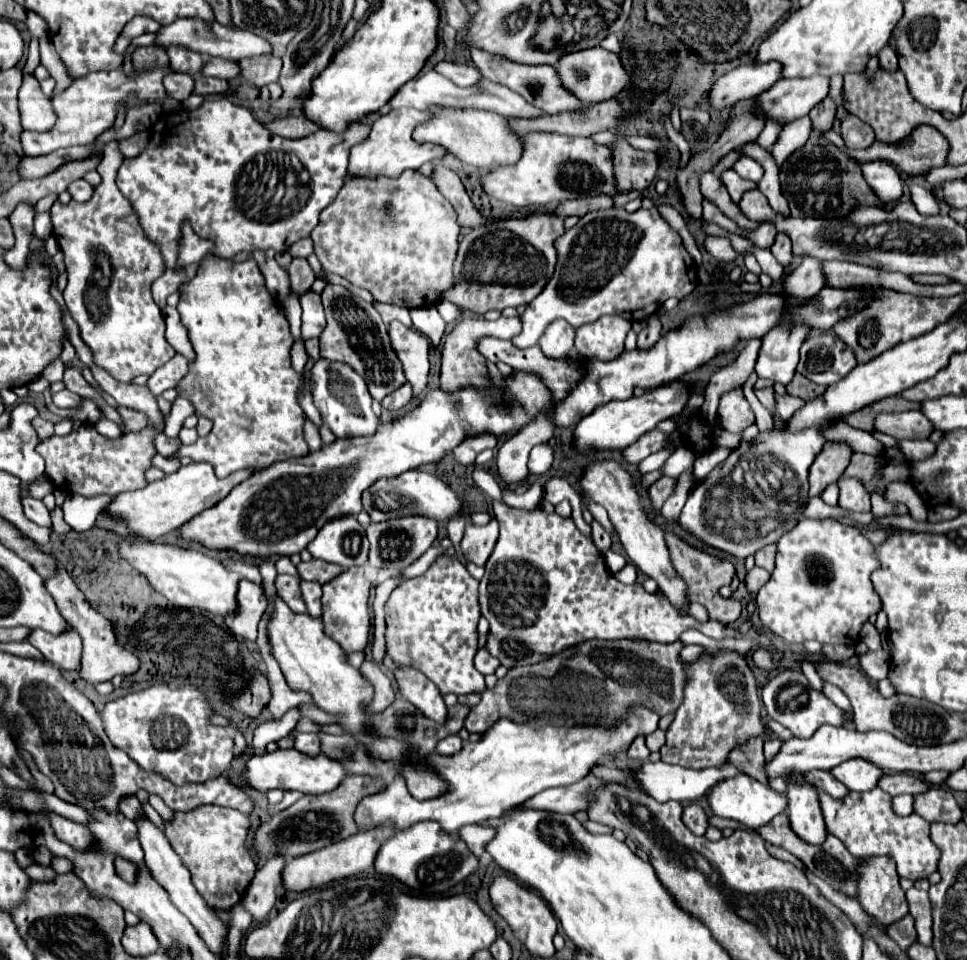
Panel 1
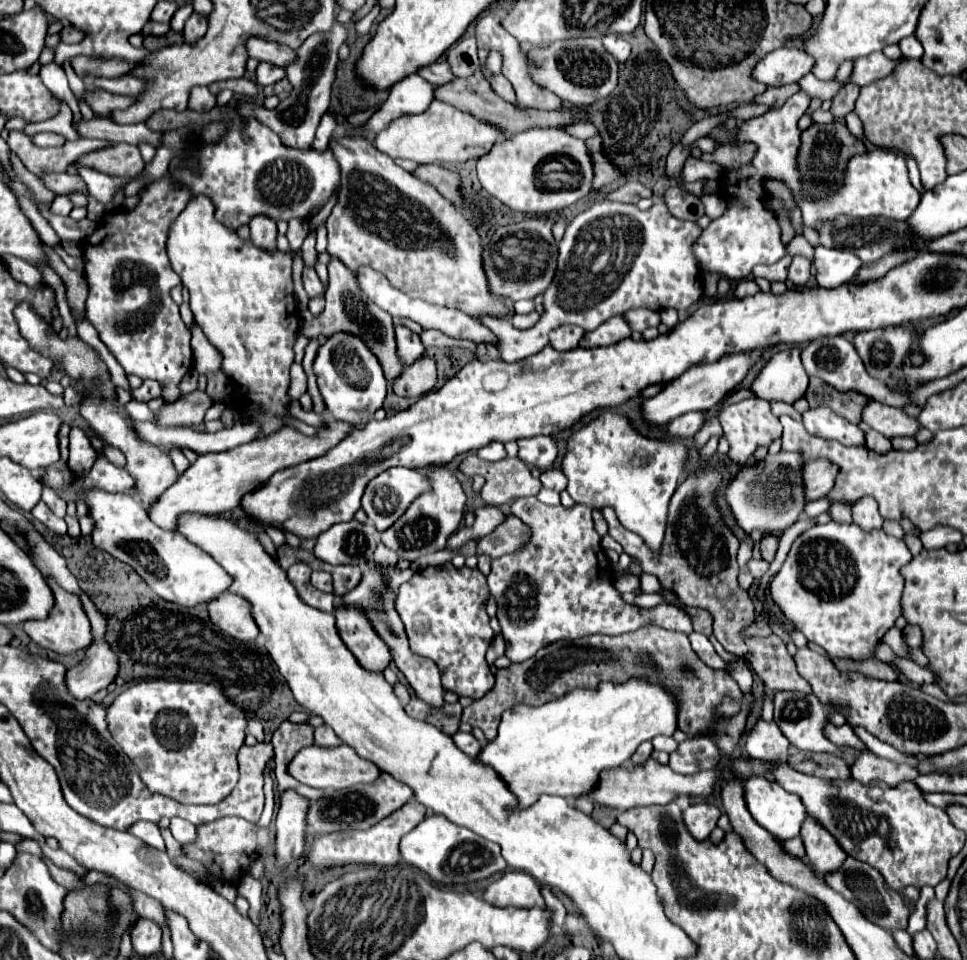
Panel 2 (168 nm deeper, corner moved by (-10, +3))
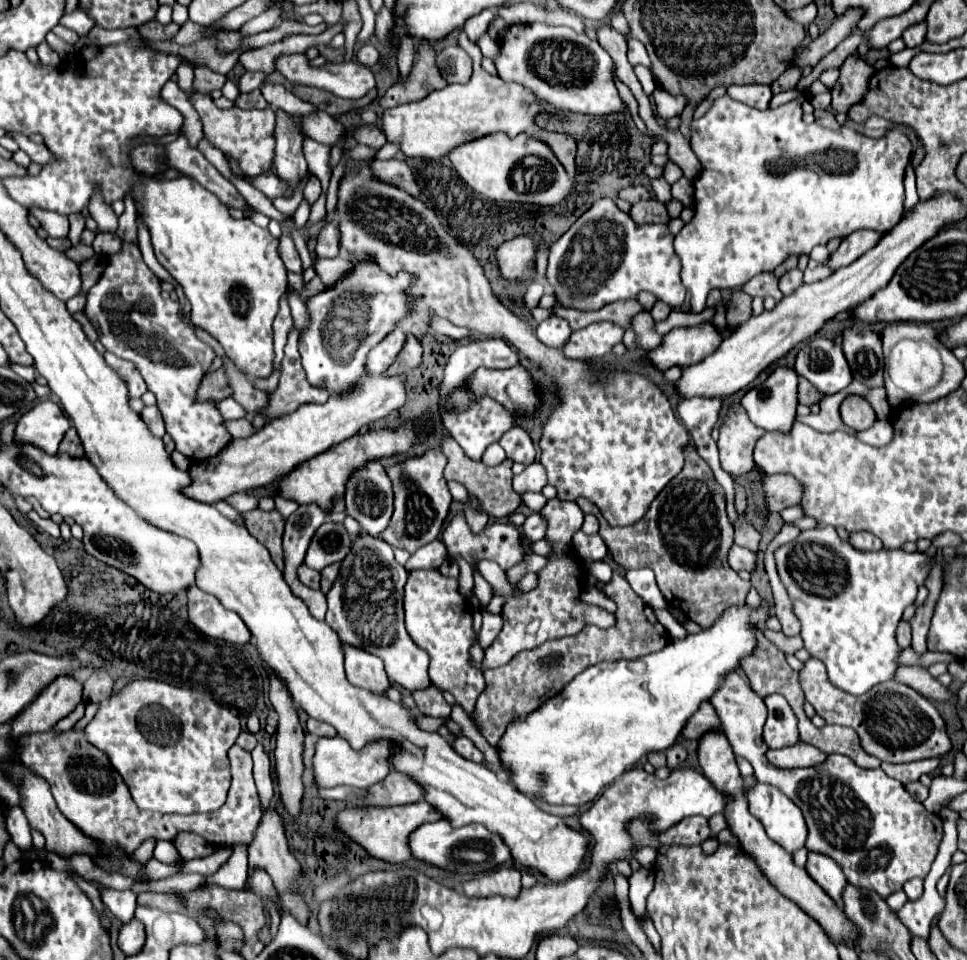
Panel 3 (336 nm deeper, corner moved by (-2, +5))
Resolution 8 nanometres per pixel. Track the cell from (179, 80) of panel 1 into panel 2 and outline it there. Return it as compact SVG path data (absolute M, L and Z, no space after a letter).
M195 86L195 90L191 90L191 94L189 94L191 110L205 112L205 110L211 110L213 106L215 106L215 96L205 86Z

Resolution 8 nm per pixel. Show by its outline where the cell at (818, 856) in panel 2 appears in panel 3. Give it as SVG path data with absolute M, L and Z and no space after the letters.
M809 852L809 862L807 862L807 872L809 876L825 890L825 894L835 900L837 906L843 906L843 888L847 886L847 880L841 872L841 868L835 864L835 860Z

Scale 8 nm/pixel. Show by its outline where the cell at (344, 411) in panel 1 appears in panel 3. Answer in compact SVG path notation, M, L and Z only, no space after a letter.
M355 260L355 268L343 280L307 298L309 326L301 332L299 354L309 384L327 388L329 392L351 390L367 374L365 358L369 350L409 316L413 298L407 294L407 288L413 282L415 276L407 276L407 272L387 276L375 260Z

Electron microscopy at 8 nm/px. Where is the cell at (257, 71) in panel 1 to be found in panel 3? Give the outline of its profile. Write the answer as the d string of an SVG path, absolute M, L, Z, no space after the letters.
M245 72L239 78L239 92L251 92L251 90L259 88L259 84L261 84L263 78L265 78L263 72Z

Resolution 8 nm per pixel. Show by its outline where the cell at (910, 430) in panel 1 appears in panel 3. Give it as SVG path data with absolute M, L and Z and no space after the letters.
M857 394L845 396L839 412L841 412L841 420L853 430L867 430L875 422L875 412L871 404L863 396L857 396Z

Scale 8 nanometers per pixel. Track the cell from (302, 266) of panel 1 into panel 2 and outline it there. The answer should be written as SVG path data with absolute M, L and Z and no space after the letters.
M311 232L311 234L305 238L305 242L303 242L303 246L301 246L301 252L303 252L303 264L313 268L313 266L317 264L317 250L315 250L315 232Z

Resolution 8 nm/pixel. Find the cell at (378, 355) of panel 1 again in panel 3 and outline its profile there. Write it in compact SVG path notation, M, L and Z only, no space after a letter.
M335 222L325 224L325 228L319 232L315 252L317 256L337 256L339 254L339 228Z

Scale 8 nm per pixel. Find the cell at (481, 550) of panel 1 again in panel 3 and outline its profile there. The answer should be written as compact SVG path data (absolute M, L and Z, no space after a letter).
M533 512L531 516L527 516L525 520L525 526L523 526L523 532L529 540L537 542L541 538L545 538L545 532L547 532L547 520L543 520L543 516L539 516L539 512Z

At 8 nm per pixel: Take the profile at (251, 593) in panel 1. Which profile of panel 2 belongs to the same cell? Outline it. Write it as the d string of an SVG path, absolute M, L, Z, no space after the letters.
M225 592L211 600L207 610L213 624L217 624L229 636L241 642L253 642L257 638L259 626L255 626L255 620L251 618L251 606L247 606L247 600L239 598L239 594Z

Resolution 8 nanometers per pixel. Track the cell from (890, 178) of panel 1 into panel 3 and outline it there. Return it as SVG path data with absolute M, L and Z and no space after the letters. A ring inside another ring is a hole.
M721 96L715 98L711 108L699 118L699 120L691 120L689 130L691 130L691 150L697 154L699 162L701 162L701 172L693 182L695 188L695 196L693 196L693 204L695 204L695 216L691 218L689 224L683 226L683 230L675 236L675 252L681 258L683 270L681 270L681 280L685 284L685 288L689 290L689 312L697 314L705 310L705 300L707 294L717 288L717 290L735 290L741 288L747 280L751 280L755 274L761 272L773 272L779 264L783 264L791 254L795 254L797 258L801 254L809 254L813 250L813 246L817 244L827 244L831 238L845 238L855 230L861 228L873 228L879 232L889 232L895 224L899 224L899 220L903 218L903 200L905 200L904 178L905 168L909 164L909 156L912 152L911 140L907 138L907 134L903 134L901 130L889 130L883 138L873 139L861 136L857 130L853 130L853 126L841 126L839 130L829 130L823 126L809 126L801 120L801 102L793 100L789 104L783 104L779 108L769 108L769 110L755 110L751 106L745 106L729 96ZM775 166L783 166L783 174L775 172Z

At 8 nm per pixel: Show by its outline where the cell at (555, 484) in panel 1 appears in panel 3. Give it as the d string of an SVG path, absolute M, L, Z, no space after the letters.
M539 462L529 464L519 476L513 476L513 488L521 492L539 492L547 484L545 468Z

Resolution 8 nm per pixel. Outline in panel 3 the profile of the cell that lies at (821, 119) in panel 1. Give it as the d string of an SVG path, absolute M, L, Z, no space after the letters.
M849 56L845 64L841 66L841 76L831 90L833 94L833 108L837 112L847 112L853 104L861 102L861 98L867 94L869 78L873 76L873 68L859 56Z

